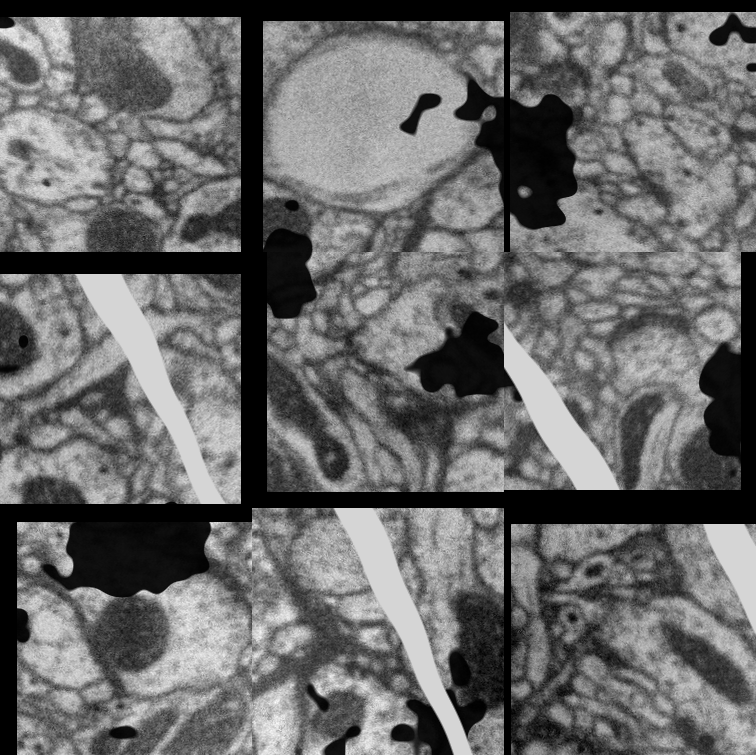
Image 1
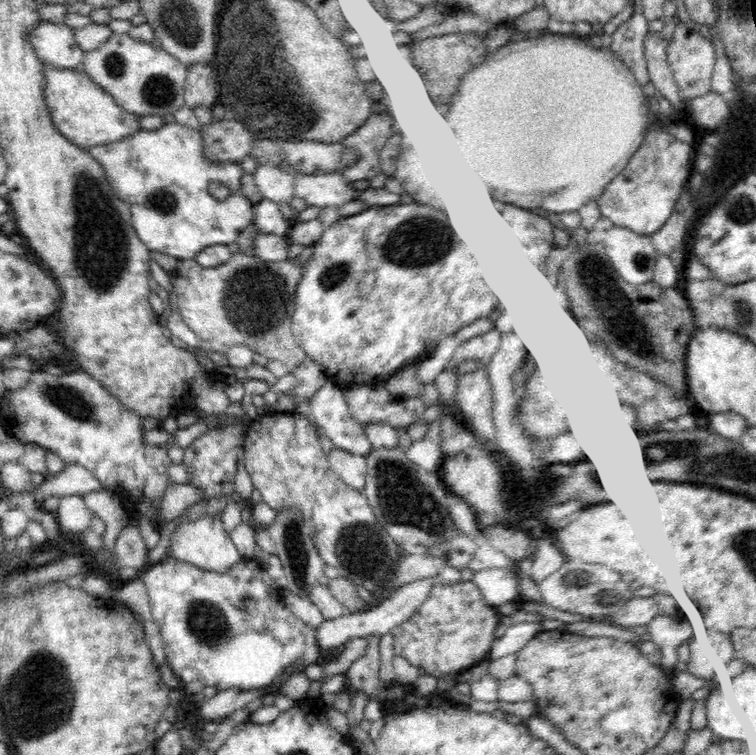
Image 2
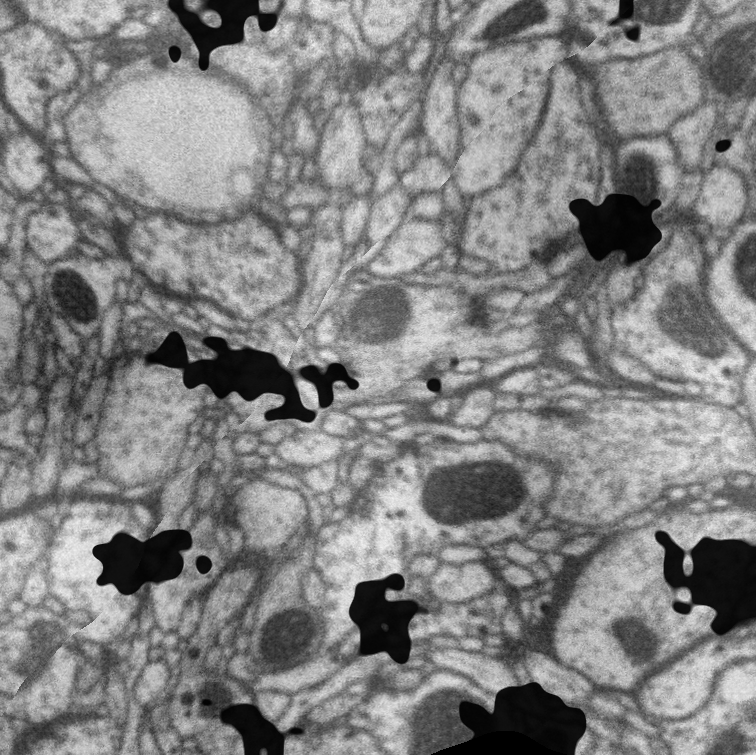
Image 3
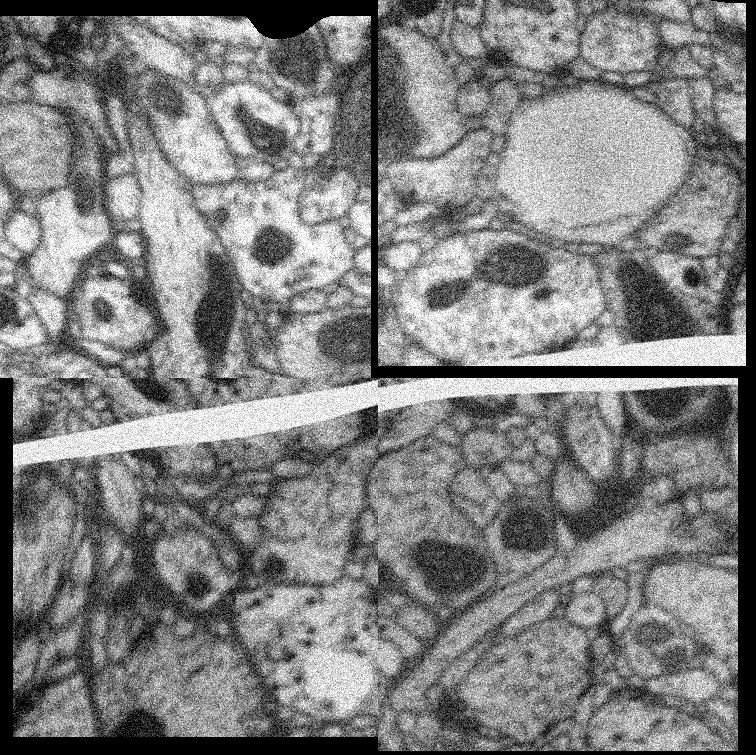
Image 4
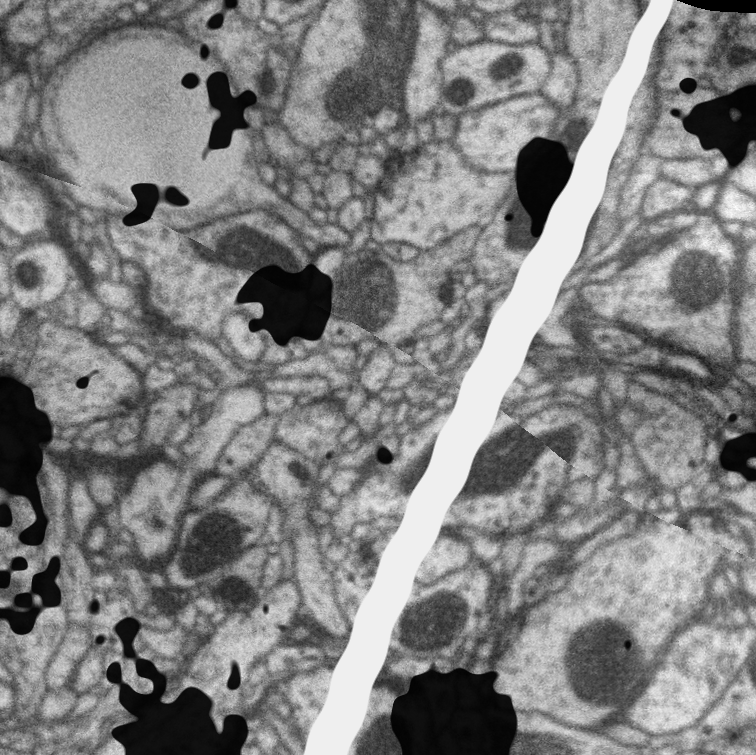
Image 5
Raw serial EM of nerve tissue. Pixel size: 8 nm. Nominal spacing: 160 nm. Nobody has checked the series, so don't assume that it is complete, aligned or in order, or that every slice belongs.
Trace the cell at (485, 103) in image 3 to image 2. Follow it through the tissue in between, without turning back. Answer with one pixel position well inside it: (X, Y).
(84, 113)

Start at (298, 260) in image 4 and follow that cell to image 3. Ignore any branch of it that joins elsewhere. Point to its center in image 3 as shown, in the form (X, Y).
(411, 244)

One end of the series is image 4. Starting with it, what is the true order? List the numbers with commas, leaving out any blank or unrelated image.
4, 2, 1, 5, 3

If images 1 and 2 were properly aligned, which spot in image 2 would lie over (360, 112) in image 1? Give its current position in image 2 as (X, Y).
(541, 118)

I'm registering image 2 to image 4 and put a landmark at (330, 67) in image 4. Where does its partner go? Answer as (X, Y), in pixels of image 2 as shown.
(205, 15)

